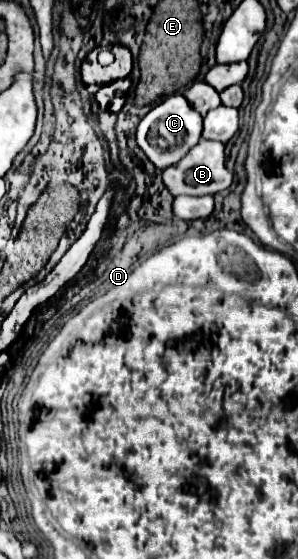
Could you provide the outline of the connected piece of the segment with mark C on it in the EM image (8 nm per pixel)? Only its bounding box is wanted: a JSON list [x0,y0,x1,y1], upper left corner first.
[136,95,202,169]

